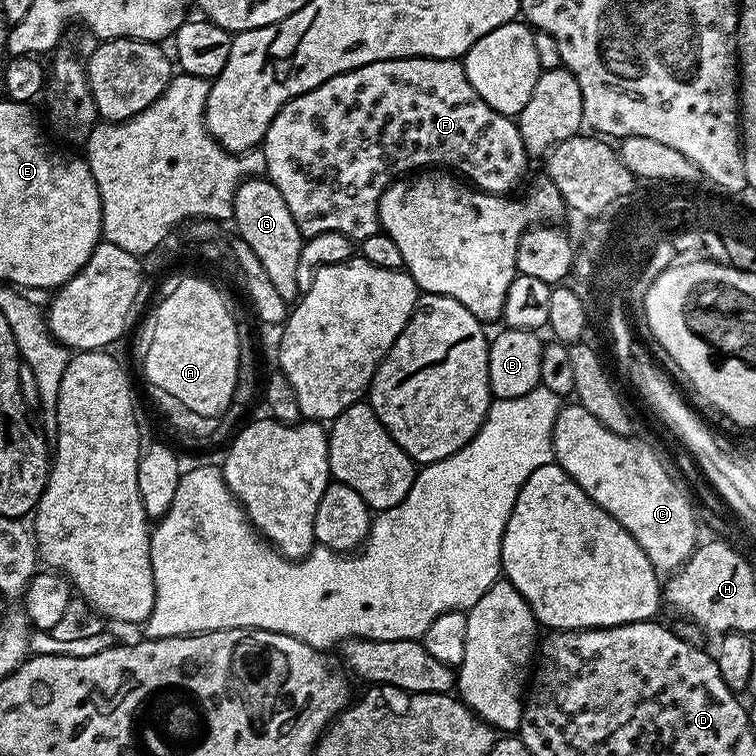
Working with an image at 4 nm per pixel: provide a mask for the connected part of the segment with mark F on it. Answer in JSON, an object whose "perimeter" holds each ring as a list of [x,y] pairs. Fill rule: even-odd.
{"perimeter":[[[409,56],[407,60],[370,62],[366,66],[358,66],[349,72],[338,74],[334,78],[322,82],[314,90],[304,92],[302,95],[286,101],[266,130],[262,141],[262,151],[268,167],[267,179],[271,180],[274,186],[278,186],[278,194],[282,194],[282,198],[286,202],[286,210],[290,210],[294,222],[298,222],[301,236],[311,238],[318,234],[337,232],[346,234],[354,242],[362,242],[373,236],[374,233],[381,231],[380,199],[384,189],[391,186],[393,180],[403,177],[405,174],[412,174],[417,170],[428,170],[433,166],[443,166],[445,169],[459,174],[465,181],[471,182],[482,192],[508,194],[515,189],[512,187],[523,178],[524,171],[527,170],[528,163],[530,163],[530,157],[524,148],[517,121],[513,117],[503,116],[501,112],[494,110],[480,97],[478,90],[474,90],[474,86],[470,86],[470,78],[466,78],[463,63],[459,59],[435,60],[429,56]]]}

